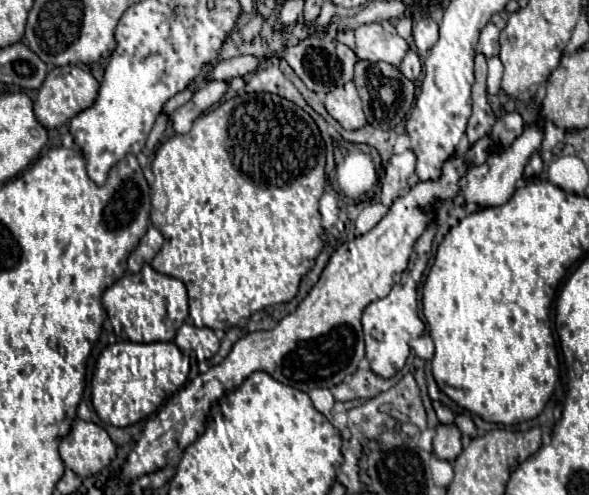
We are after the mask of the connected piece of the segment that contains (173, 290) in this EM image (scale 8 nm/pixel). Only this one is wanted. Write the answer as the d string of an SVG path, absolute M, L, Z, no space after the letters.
M146 264L138 274L126 272L104 294L102 304L108 312L108 320L114 334L130 342L170 342L178 332L178 326L188 318L188 296L180 280L156 272Z

